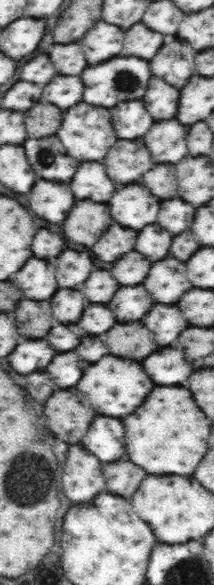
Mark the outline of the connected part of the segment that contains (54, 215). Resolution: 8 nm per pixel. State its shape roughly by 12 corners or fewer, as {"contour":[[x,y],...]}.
{"contour":[[40,179],[28,193],[30,209],[62,223],[76,199],[70,185]]}

